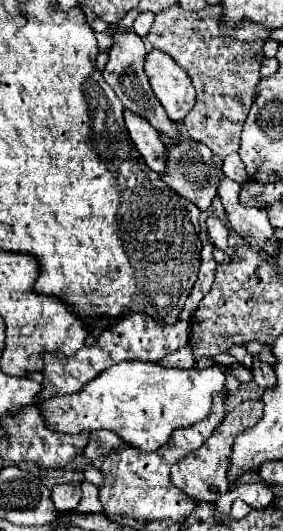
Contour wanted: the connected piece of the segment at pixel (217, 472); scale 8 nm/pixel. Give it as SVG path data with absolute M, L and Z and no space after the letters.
M246 400L238 406L234 406L226 418L222 420L222 424L214 430L214 434L208 438L208 442L204 442L198 450L190 452L184 460L180 460L178 464L172 466L172 482L186 492L190 498L194 498L196 502L214 502L216 498L224 496L228 492L228 478L226 478L226 470L228 470L228 456L232 452L232 444L234 438L238 434L242 434L248 426L260 422L264 412L264 404L262 400Z

